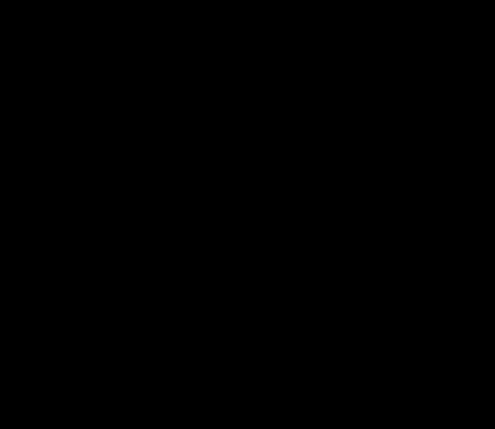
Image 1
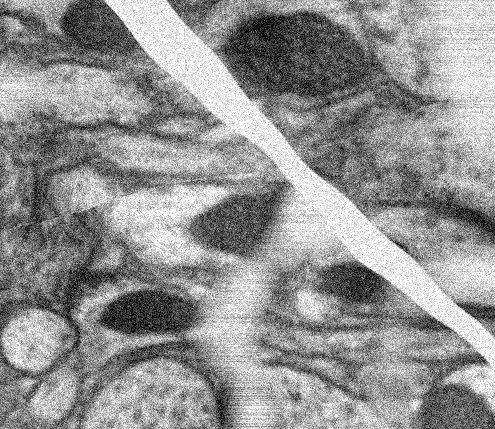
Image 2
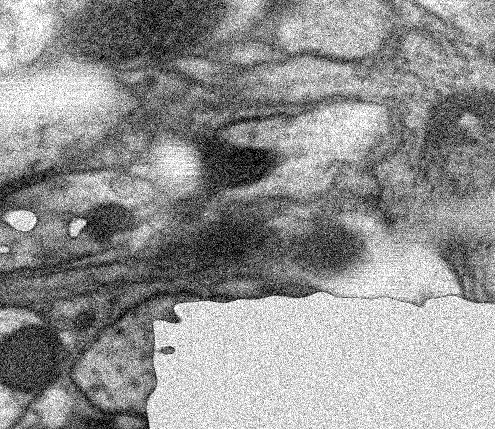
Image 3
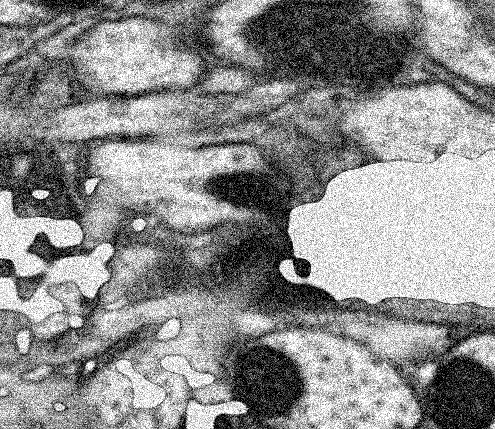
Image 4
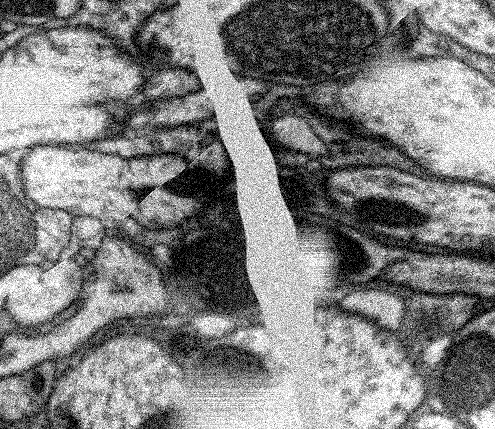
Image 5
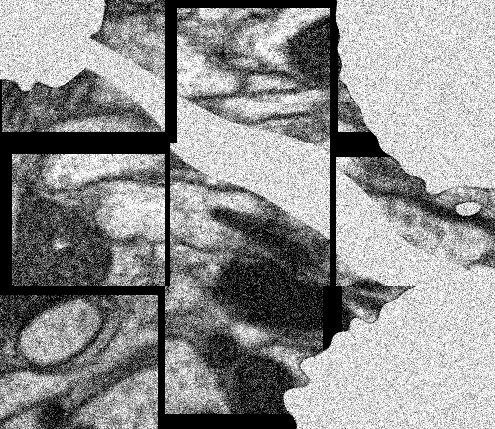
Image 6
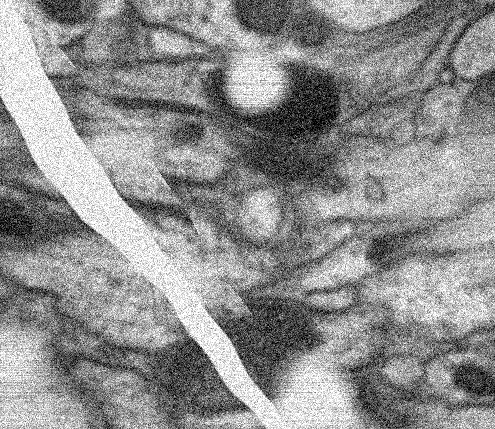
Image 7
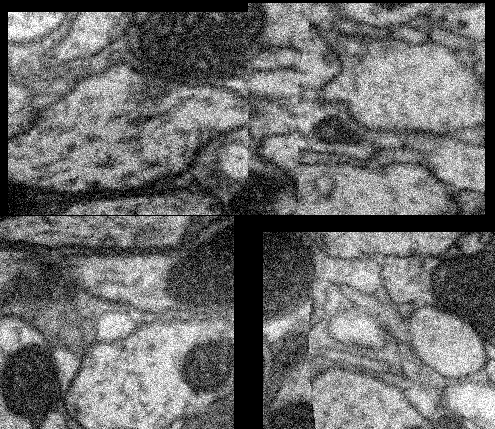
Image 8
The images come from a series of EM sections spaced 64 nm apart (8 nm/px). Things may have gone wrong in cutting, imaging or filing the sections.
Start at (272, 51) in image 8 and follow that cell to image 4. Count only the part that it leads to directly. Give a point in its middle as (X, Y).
(225, 80)

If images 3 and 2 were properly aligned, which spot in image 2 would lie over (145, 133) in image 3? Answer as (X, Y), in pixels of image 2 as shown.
(328, 169)

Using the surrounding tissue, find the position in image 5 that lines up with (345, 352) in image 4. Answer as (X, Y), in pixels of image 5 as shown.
(353, 330)

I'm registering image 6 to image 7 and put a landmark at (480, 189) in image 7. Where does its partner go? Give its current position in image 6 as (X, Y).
(78, 200)

